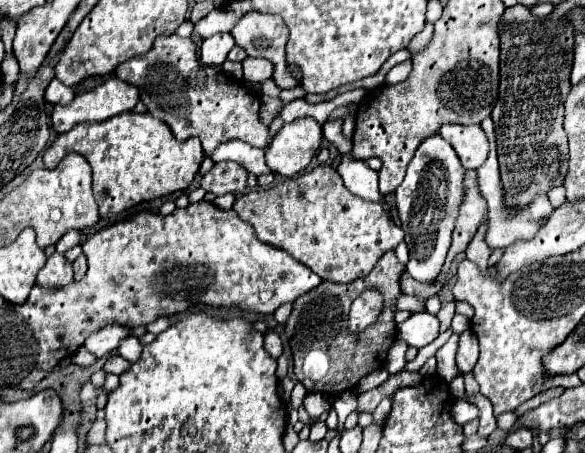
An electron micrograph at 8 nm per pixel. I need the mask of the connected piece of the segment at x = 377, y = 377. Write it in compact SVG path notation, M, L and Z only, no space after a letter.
M387 369L373 371L371 375L365 375L365 379L361 379L361 383L357 383L357 387L355 387L355 389L357 389L359 393L369 391L369 389L375 389L375 387L379 387L381 383L385 383L385 381L387 381L387 377L389 377Z

